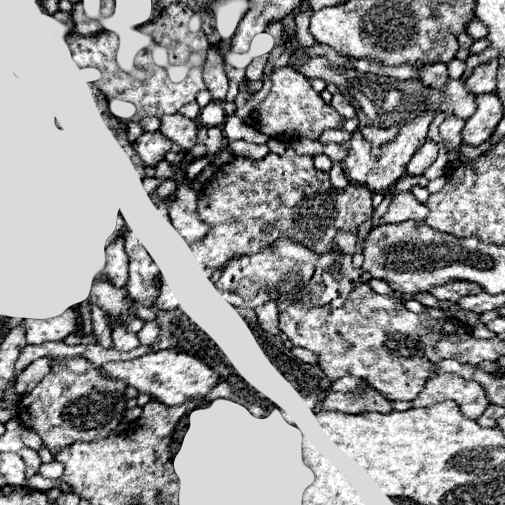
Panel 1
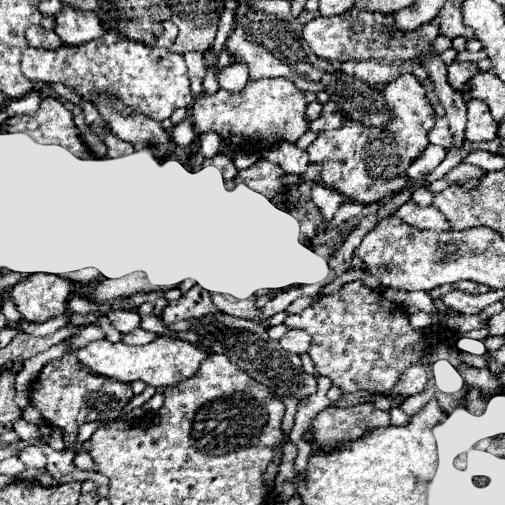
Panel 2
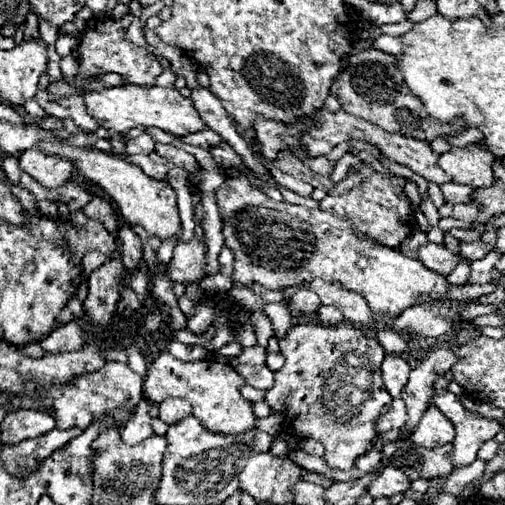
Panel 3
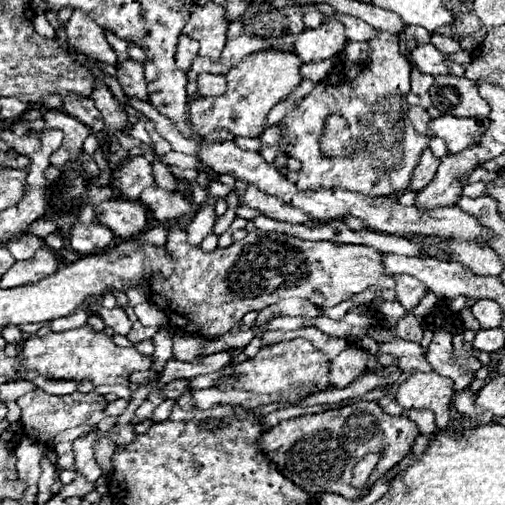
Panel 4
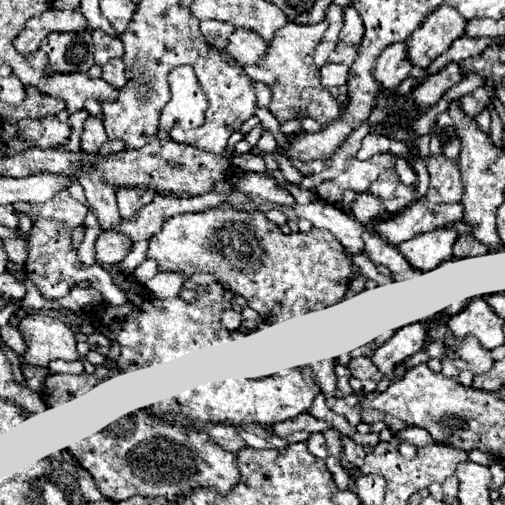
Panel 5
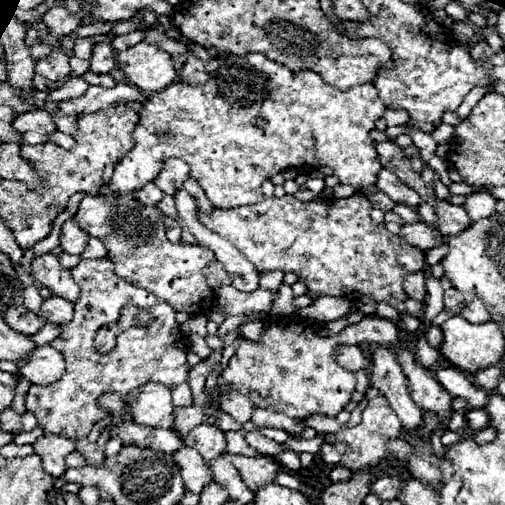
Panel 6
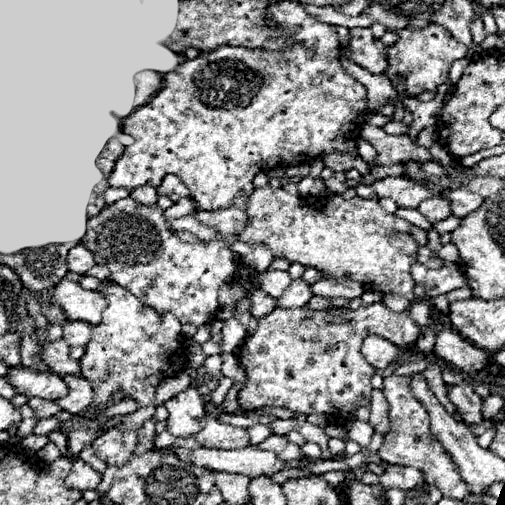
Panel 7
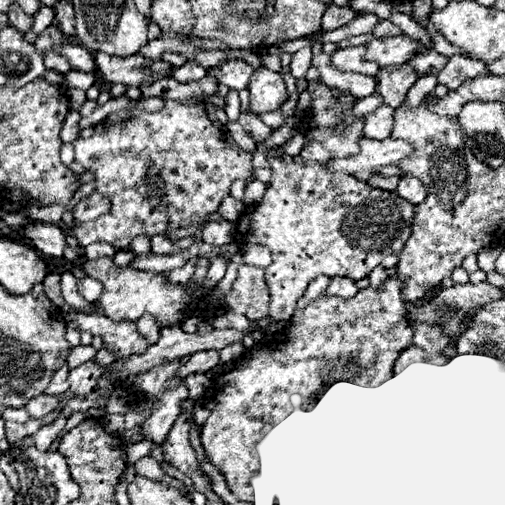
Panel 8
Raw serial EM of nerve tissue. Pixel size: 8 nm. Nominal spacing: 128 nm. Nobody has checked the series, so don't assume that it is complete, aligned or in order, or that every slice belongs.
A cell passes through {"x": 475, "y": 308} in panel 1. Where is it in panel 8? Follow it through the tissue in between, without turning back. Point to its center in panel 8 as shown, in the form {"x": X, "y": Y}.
{"x": 340, "y": 286}

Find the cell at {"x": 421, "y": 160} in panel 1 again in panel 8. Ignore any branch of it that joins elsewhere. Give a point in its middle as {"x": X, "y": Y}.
{"x": 411, "y": 189}

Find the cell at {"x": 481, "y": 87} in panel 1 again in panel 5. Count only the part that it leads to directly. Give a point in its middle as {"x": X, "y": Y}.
{"x": 120, "y": 12}

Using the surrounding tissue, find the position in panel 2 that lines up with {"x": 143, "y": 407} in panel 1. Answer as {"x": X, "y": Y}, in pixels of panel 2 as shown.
{"x": 162, "y": 394}

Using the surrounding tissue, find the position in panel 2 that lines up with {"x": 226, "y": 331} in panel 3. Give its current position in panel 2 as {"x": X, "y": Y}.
{"x": 248, "y": 173}

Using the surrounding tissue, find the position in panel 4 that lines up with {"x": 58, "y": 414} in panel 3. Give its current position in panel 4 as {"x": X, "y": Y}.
{"x": 113, "y": 60}

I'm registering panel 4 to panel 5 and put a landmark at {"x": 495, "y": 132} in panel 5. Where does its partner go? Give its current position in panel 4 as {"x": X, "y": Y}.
{"x": 31, "y": 109}

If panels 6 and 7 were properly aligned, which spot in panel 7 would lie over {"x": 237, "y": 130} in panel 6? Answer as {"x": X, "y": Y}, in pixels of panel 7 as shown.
{"x": 223, "y": 133}

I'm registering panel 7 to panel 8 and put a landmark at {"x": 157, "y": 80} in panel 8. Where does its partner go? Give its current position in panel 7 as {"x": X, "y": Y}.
{"x": 286, "y": 444}

